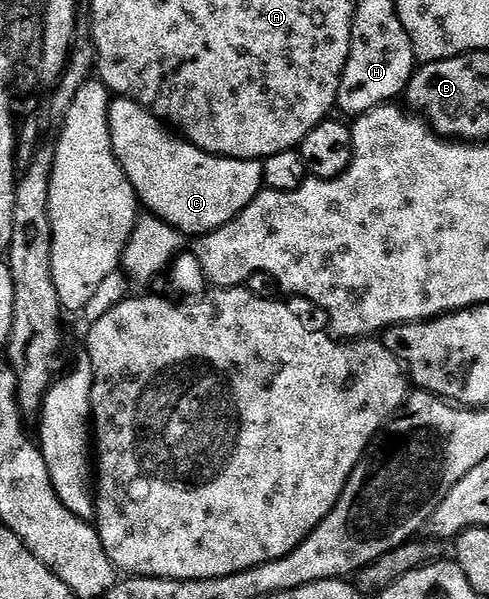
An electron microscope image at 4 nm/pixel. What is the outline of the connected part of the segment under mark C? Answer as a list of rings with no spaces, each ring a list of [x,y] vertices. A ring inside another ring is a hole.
[[[121,97],[111,98],[108,125],[112,133],[112,149],[116,153],[116,161],[124,169],[128,181],[132,181],[132,189],[138,194],[139,204],[145,210],[147,207],[150,210],[147,212],[153,218],[164,221],[183,237],[201,237],[210,231],[219,231],[263,190],[262,164],[259,160],[223,159],[220,155],[209,155],[199,147],[187,143],[136,101]]]

